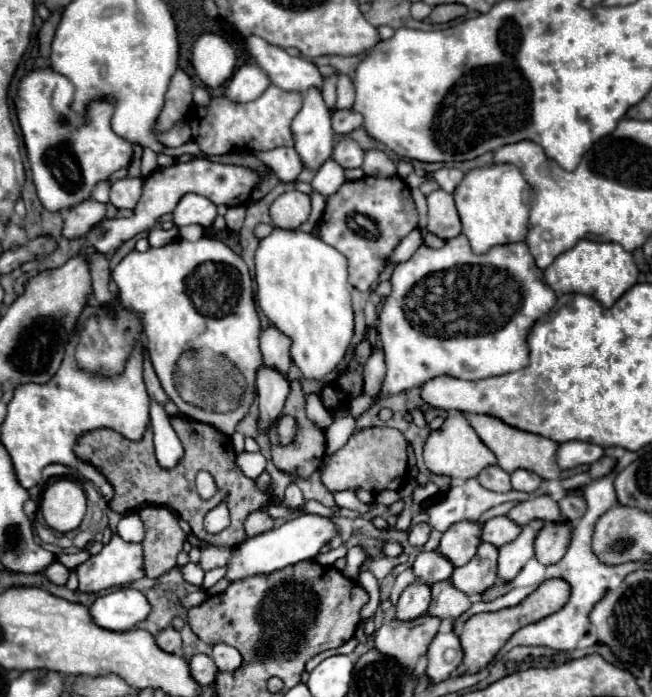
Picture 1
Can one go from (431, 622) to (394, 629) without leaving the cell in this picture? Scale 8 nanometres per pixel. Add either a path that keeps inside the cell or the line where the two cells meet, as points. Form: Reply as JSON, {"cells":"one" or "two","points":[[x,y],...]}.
{"cells":"one","points":[[416,622]]}

